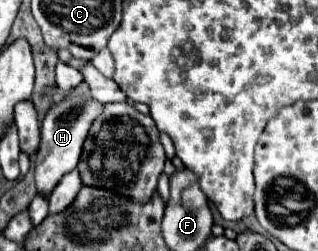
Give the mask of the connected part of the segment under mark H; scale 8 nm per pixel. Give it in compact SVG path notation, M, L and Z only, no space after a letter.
M79 85L77 89L69 91L69 95L63 101L55 103L47 111L43 127L41 127L41 145L39 145L39 153L35 161L35 183L37 183L39 195L47 197L55 189L55 185L61 181L61 177L75 169L79 161L79 153L83 149L83 141L89 133L91 121L95 121L95 117L101 111L103 111L103 105L91 99L87 85Z

